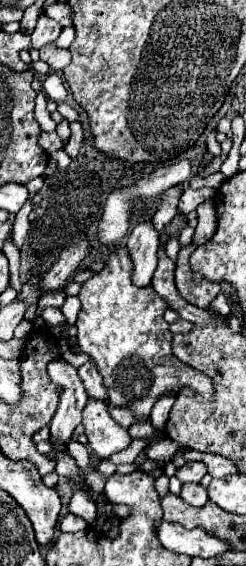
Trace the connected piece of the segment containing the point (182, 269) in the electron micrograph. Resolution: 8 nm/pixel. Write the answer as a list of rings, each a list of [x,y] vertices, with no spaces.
[[[191,241],[187,247],[181,247],[179,255],[177,255],[177,269],[175,269],[175,283],[177,283],[177,289],[181,293],[183,299],[187,299],[189,303],[201,307],[201,309],[207,309],[211,313],[215,313],[215,309],[211,307],[211,301],[221,293],[221,285],[219,283],[211,283],[211,281],[193,281],[193,271],[189,267],[189,257],[191,253],[195,251],[195,243]]]

